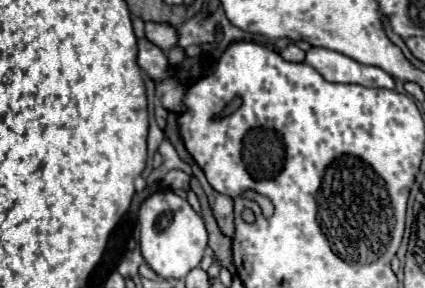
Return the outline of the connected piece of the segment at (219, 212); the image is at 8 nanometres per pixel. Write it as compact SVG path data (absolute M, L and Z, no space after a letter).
M192 165L192 171L194 171L194 175L200 179L204 191L206 191L206 195L208 195L210 209L212 209L216 221L218 221L220 231L222 231L226 237L232 239L232 235L234 235L234 201L232 201L232 197L222 195L222 193L216 193L216 191L210 187L210 183L206 181L206 177L204 177L204 173L202 173L202 169L200 169L198 165Z

